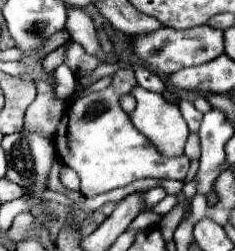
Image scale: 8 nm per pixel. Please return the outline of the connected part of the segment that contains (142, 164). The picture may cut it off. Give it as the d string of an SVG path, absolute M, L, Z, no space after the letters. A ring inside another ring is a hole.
M123 67L113 75L113 81L107 89L99 93L87 93L77 103L73 103L65 115L63 125L67 131L63 133L59 129L57 133L57 149L61 155L61 135L67 137L67 147L71 155L61 155L63 163L77 171L81 177L81 193L85 197L95 197L101 193L107 193L117 187L125 187L135 179L143 177L155 177L155 179L185 179L189 171L189 159L185 155L177 157L165 157L141 135L133 123L129 121L129 115L119 109L119 97L125 93L131 93L135 81L135 73L131 67Z

